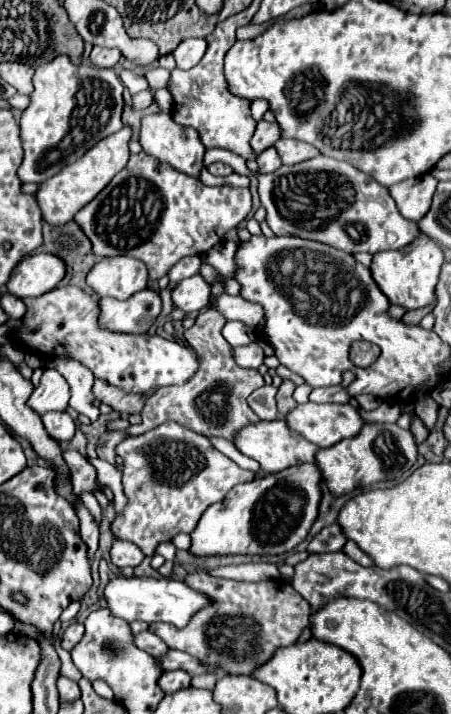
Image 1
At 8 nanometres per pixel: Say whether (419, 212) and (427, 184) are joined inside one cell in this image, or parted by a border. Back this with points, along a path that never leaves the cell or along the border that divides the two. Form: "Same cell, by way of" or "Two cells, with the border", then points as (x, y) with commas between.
Same cell, by way of (425, 198)

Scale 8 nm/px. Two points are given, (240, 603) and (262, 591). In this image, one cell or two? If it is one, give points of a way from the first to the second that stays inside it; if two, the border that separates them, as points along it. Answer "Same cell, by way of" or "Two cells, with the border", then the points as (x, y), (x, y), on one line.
Same cell, by way of (256, 602)

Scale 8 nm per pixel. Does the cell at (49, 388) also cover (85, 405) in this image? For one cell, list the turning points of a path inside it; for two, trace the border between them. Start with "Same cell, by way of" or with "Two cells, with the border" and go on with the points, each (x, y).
Two cells, with the border (46, 368), (55, 368), (69, 383), (70, 400), (68, 406)

